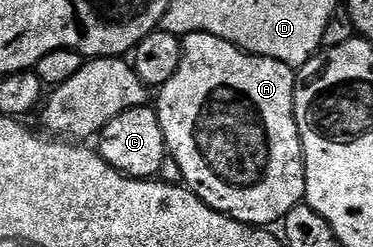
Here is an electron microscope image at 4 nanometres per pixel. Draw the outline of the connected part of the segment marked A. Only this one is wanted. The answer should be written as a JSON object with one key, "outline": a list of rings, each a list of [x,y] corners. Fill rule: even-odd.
{"outline":[[[190,31],[188,35],[181,39],[181,60],[175,69],[175,73],[165,82],[165,86],[160,88],[161,95],[155,99],[155,110],[159,117],[159,125],[163,129],[163,137],[168,154],[177,162],[177,167],[181,170],[184,186],[199,196],[205,204],[227,217],[231,217],[240,223],[250,223],[252,227],[268,228],[269,223],[280,224],[291,209],[295,209],[298,203],[305,198],[305,162],[301,152],[301,142],[299,141],[299,129],[293,116],[293,88],[295,86],[294,68],[288,67],[285,63],[280,63],[274,59],[268,59],[262,55],[250,55],[249,52],[236,47],[234,43],[223,41],[206,31]]]}

